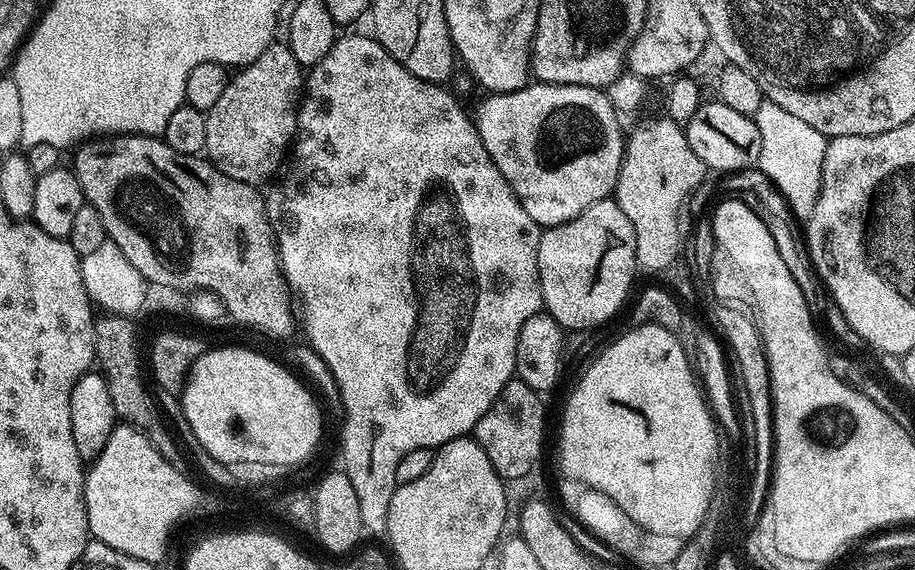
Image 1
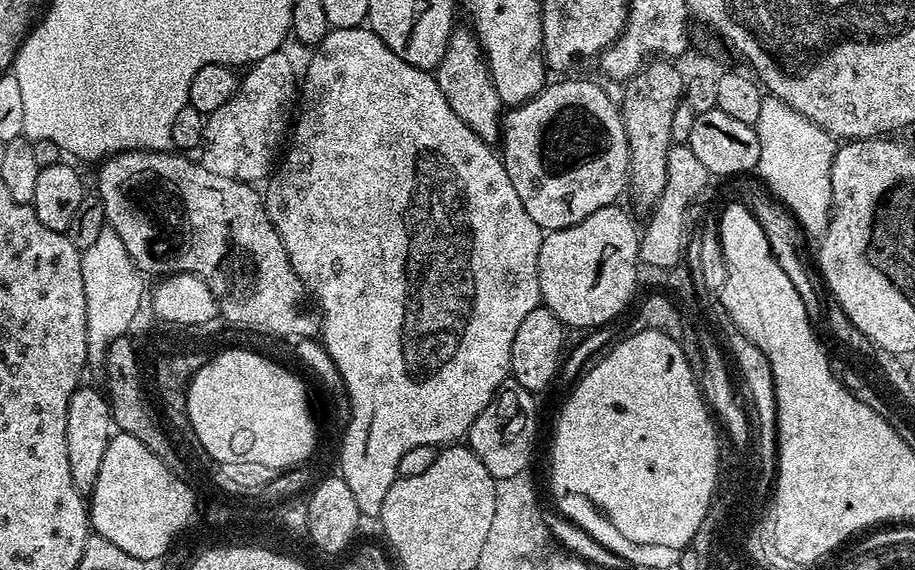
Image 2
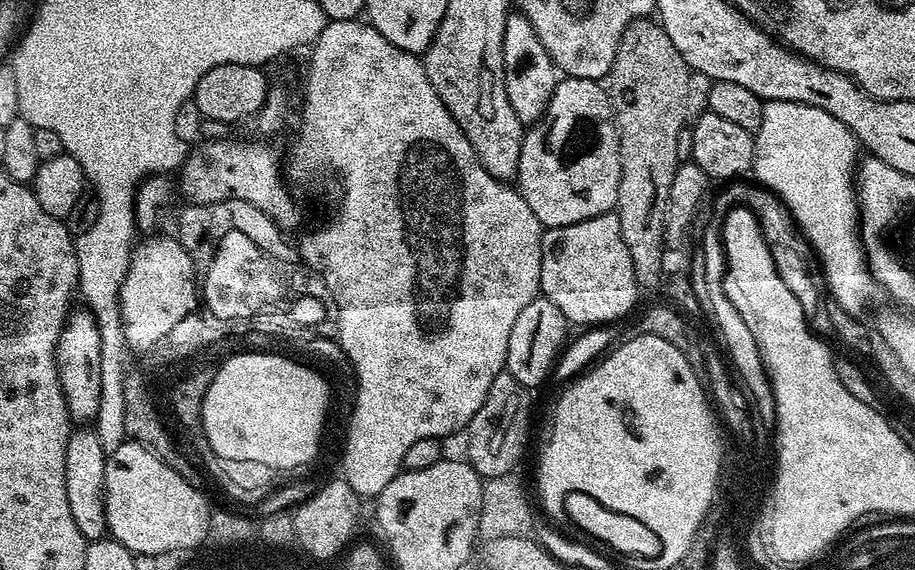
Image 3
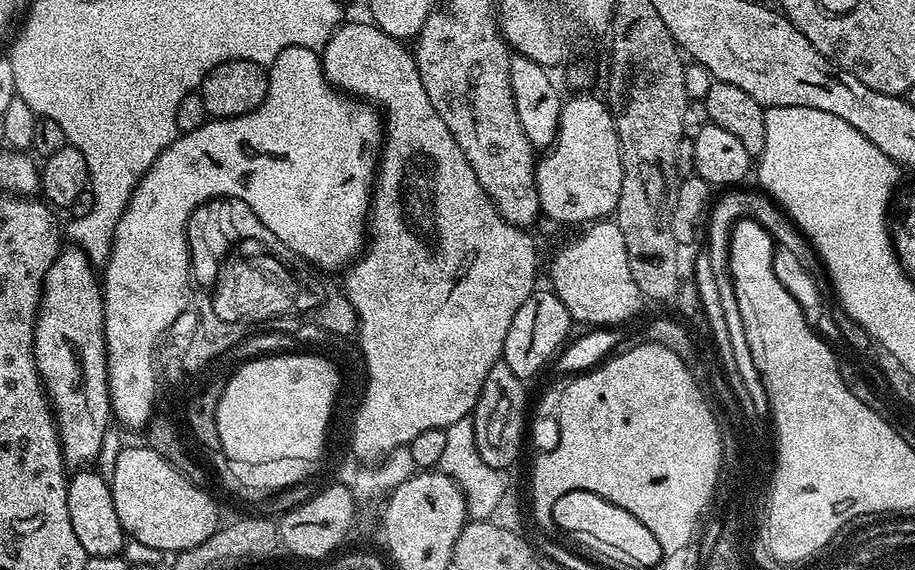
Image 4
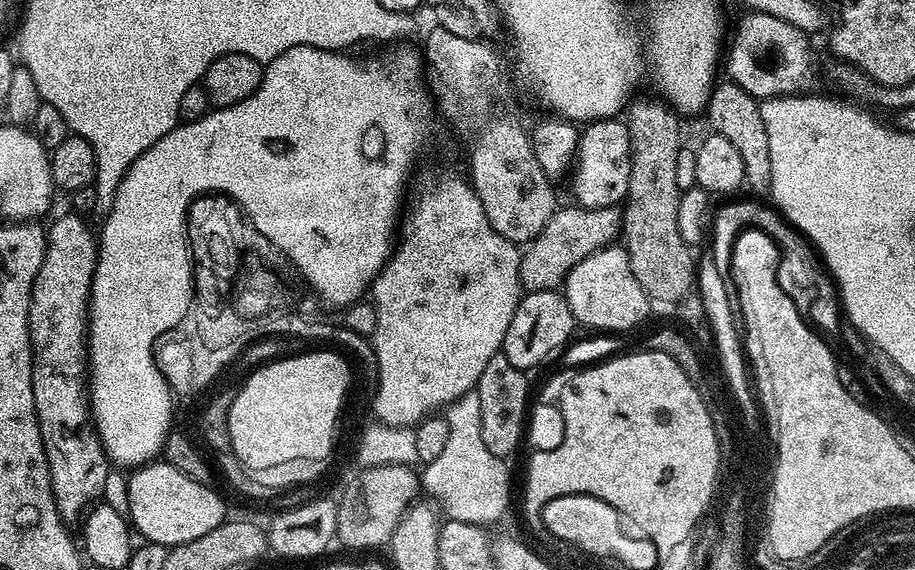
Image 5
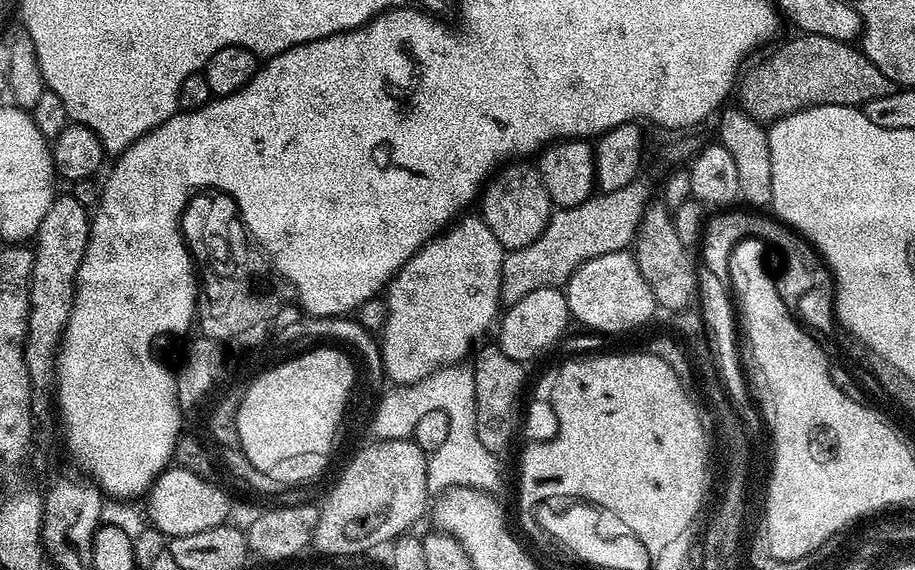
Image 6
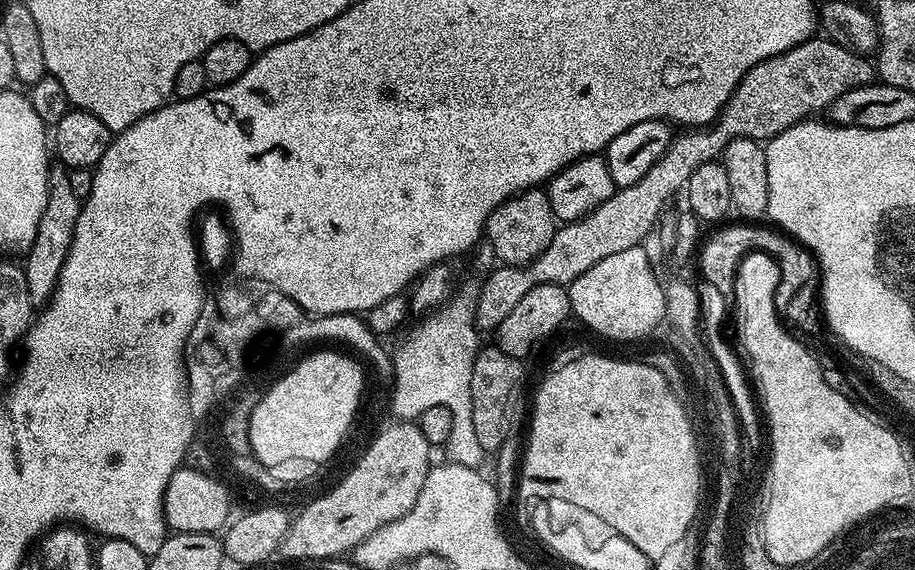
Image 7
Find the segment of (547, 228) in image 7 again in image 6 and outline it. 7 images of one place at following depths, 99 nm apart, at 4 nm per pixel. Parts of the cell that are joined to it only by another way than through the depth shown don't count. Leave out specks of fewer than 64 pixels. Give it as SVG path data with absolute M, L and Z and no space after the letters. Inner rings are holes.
M512 162L505 165L483 189L480 203L483 220L505 251L521 249L528 246L542 234L554 211L554 205L546 193L545 184L539 171L528 162Z

